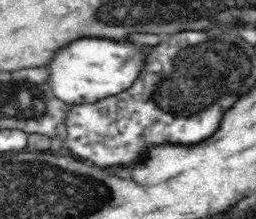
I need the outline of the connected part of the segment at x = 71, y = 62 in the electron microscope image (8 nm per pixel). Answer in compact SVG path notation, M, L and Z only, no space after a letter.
M87 37L71 43L63 55L53 63L51 81L54 93L72 104L83 100L97 100L117 95L131 88L147 67L151 46L139 43L113 41L105 37Z

